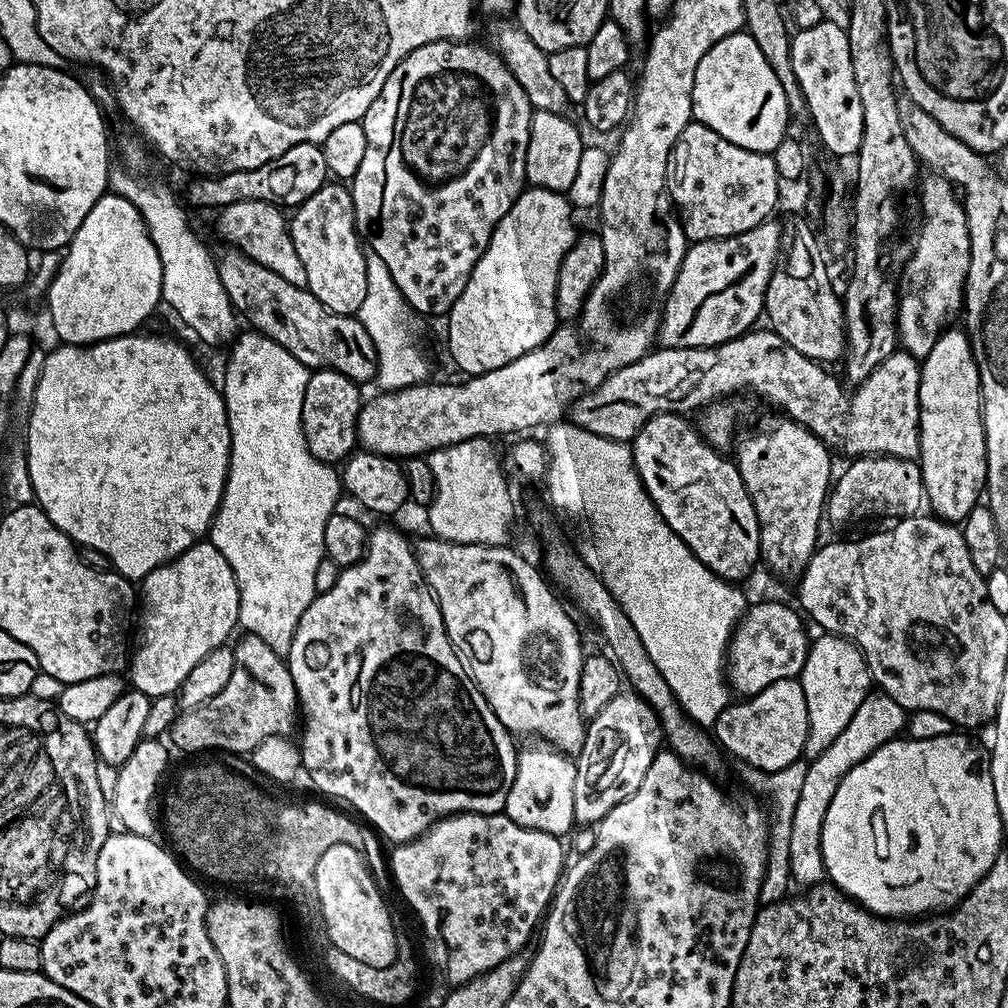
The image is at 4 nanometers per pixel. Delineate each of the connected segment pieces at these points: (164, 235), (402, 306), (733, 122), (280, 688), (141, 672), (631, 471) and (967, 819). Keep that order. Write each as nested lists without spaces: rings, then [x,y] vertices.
[[[120,168],[111,169],[110,188],[115,195],[134,202],[138,214],[142,214],[146,222],[150,238],[158,250],[158,258],[162,258],[163,303],[169,304],[176,311],[177,318],[202,343],[212,348],[220,348],[228,343],[231,345],[238,336],[238,313],[226,294],[226,286],[222,286],[214,256],[208,253],[207,246],[196,237],[183,206],[176,201],[175,194],[166,185],[147,184],[136,177],[139,175]]]
[[[365,247],[366,258],[366,298],[362,298],[362,306],[356,312],[356,319],[366,326],[366,334],[370,334],[370,342],[376,347],[378,366],[376,367],[375,383],[381,389],[396,392],[399,388],[409,388],[415,384],[425,383],[428,376],[428,356],[416,343],[420,336],[416,333],[413,313],[404,295],[398,290],[386,262],[374,254],[374,250]]]
[[[741,30],[722,38],[698,62],[698,70],[694,70],[694,90],[692,91],[692,115],[695,123],[705,124],[710,130],[722,134],[726,142],[734,142],[734,146],[742,146],[746,150],[772,153],[778,142],[786,139],[784,132],[790,123],[786,90],[782,90],[782,82],[778,82],[778,74],[770,70],[770,62],[762,55],[758,42],[747,30]]]
[[[247,634],[241,635],[240,645],[235,645],[234,651],[236,653],[237,661],[242,666],[237,666],[234,674],[230,674],[230,682],[226,682],[226,687],[214,694],[214,698],[210,698],[210,702],[206,702],[197,708],[190,708],[179,713],[176,720],[173,722],[170,729],[170,737],[172,736],[171,743],[181,748],[182,751],[188,752],[187,754],[207,754],[209,752],[231,752],[233,754],[250,754],[262,742],[266,742],[266,738],[271,736],[288,736],[291,733],[292,723],[297,723],[298,720],[298,701],[296,698],[296,687],[294,686],[294,678],[290,678],[290,670],[288,669],[287,659],[281,653],[270,650],[270,646],[266,646],[266,642],[262,642],[262,638],[257,636],[250,636]]]
[[[201,542],[190,546],[190,550],[186,550],[178,558],[174,558],[168,564],[158,566],[154,571],[144,577],[142,581],[142,612],[144,608],[144,617],[139,617],[138,632],[140,628],[140,645],[135,645],[134,651],[130,656],[130,684],[133,689],[142,694],[146,694],[150,698],[158,696],[170,696],[179,693],[182,682],[186,682],[186,674],[190,674],[190,670],[194,670],[194,666],[198,666],[198,662],[202,662],[202,658],[206,658],[206,654],[210,654],[216,648],[223,648],[229,643],[228,635],[232,631],[237,631],[240,623],[240,595],[238,594],[238,582],[234,578],[234,570],[230,570],[230,562],[226,562],[222,550],[218,550],[218,546],[214,546],[211,542]]]
[[[571,422],[553,424],[547,429],[548,471],[546,485],[551,507],[572,516],[581,516],[588,523],[588,545],[582,555],[597,576],[622,606],[626,618],[638,630],[646,654],[658,666],[658,674],[666,678],[666,686],[674,690],[680,709],[694,723],[701,726],[715,725],[724,707],[730,703],[730,685],[726,679],[728,643],[736,625],[744,617],[750,600],[744,597],[743,587],[731,580],[721,580],[670,530],[668,523],[658,514],[649,498],[644,483],[634,466],[632,449],[623,440],[602,438],[582,430]]]
[[[953,734],[925,740],[909,740],[907,738],[891,740],[878,750],[874,750],[874,754],[870,754],[862,762],[858,762],[858,766],[854,766],[854,770],[850,770],[850,774],[846,774],[846,778],[842,778],[842,782],[838,782],[838,790],[834,790],[834,798],[830,798],[830,810],[826,810],[826,818],[822,822],[824,870],[831,883],[867,912],[873,912],[875,916],[886,916],[889,920],[902,920],[923,918],[929,914],[939,914],[949,908],[954,908],[991,870],[997,856],[1001,855],[1000,815],[998,814],[998,802],[994,802],[994,782],[990,778],[986,752],[968,736],[971,735]]]

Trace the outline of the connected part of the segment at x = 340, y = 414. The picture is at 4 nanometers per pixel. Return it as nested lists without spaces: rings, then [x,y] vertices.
[[[329,368],[315,369],[309,375],[306,398],[302,398],[302,430],[310,446],[310,454],[322,462],[336,466],[348,459],[357,447],[356,427],[360,418],[361,385]]]

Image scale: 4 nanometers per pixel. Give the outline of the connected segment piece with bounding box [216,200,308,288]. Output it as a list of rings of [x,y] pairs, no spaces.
[[[251,200],[250,202],[234,202],[230,206],[219,209],[216,228],[225,241],[225,245],[244,252],[254,262],[282,274],[286,282],[294,282],[294,286],[307,288],[306,269],[298,259],[298,250],[294,250],[292,233],[285,213],[277,205],[265,200]]]

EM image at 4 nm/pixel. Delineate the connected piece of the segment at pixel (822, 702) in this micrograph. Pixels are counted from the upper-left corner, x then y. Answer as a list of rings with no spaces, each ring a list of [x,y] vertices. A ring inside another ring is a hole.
[[[820,634],[808,646],[808,657],[798,677],[802,691],[806,696],[807,713],[809,714],[809,734],[806,738],[803,755],[811,758],[822,754],[854,718],[854,710],[874,688],[872,672],[866,658],[851,640],[843,636]]]

